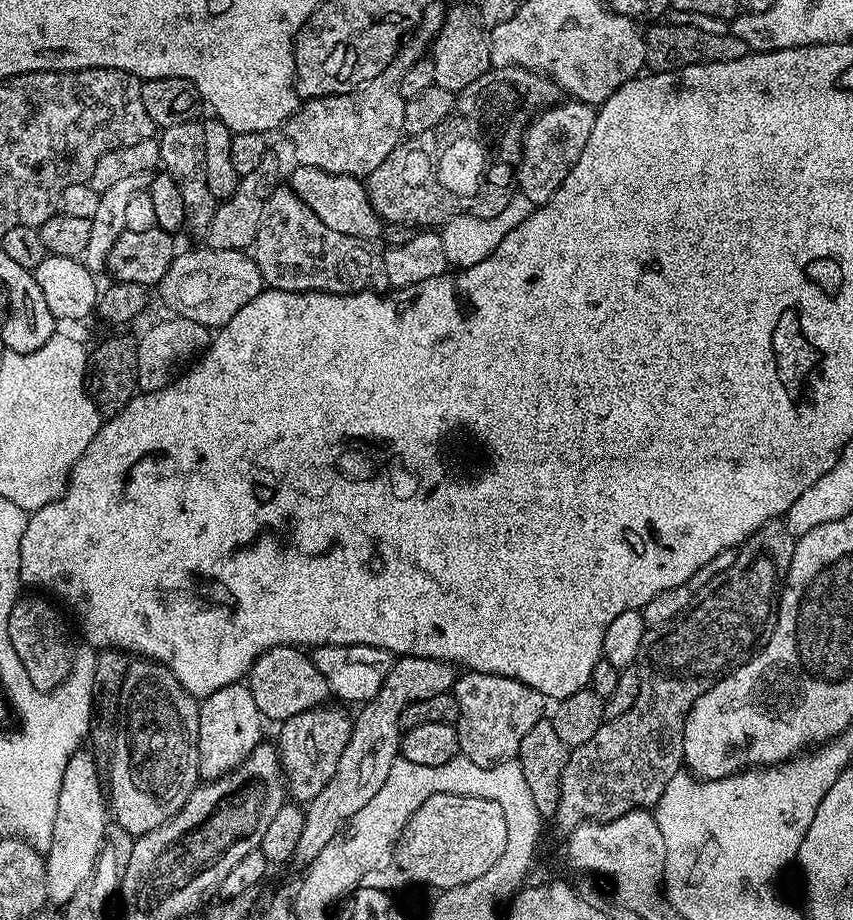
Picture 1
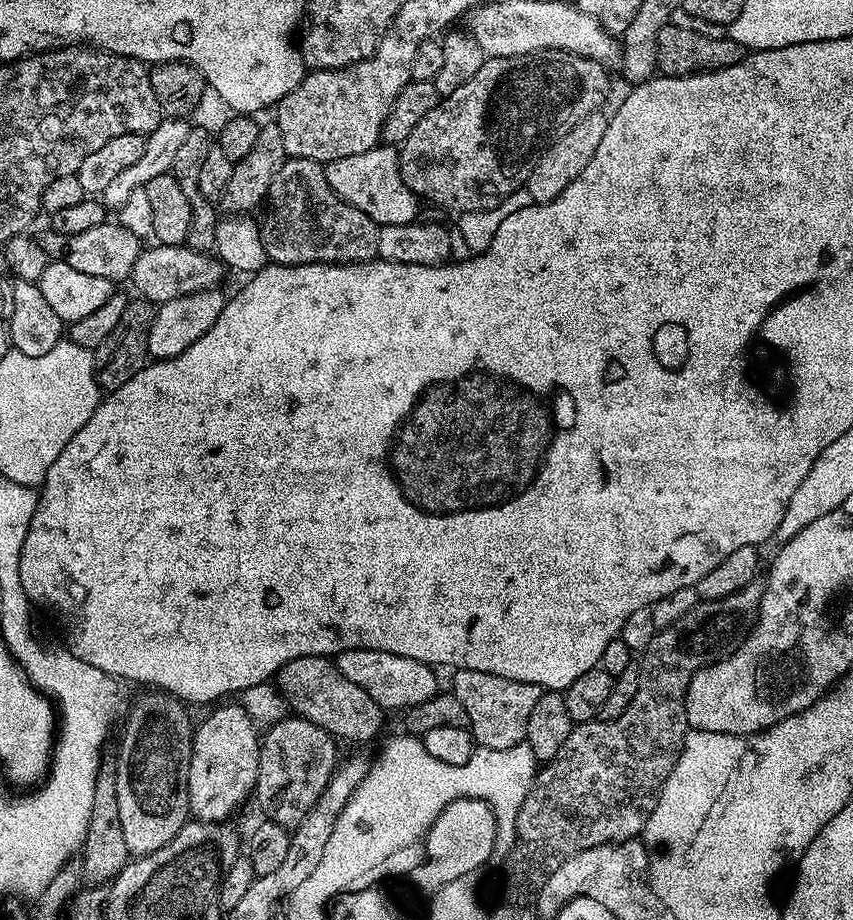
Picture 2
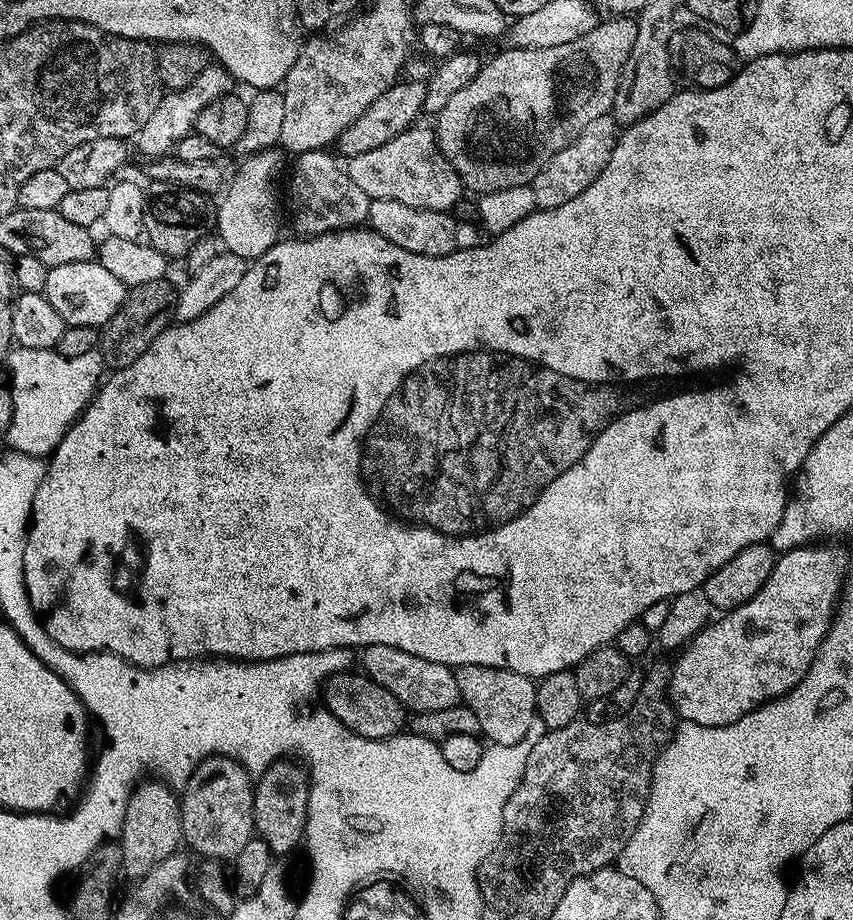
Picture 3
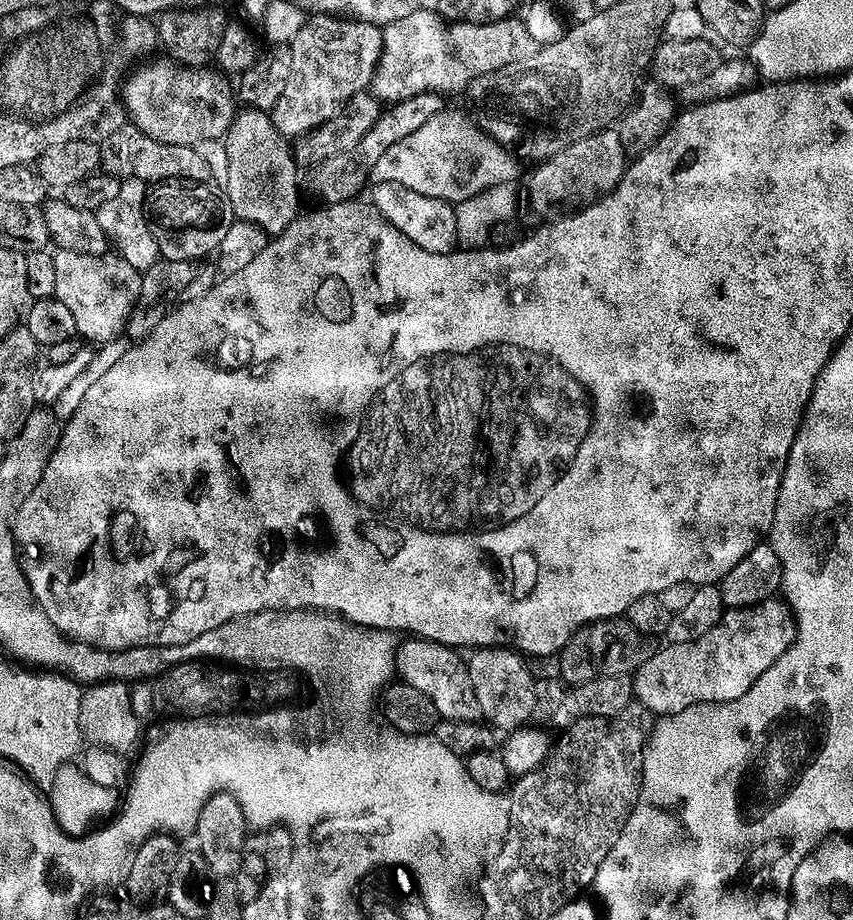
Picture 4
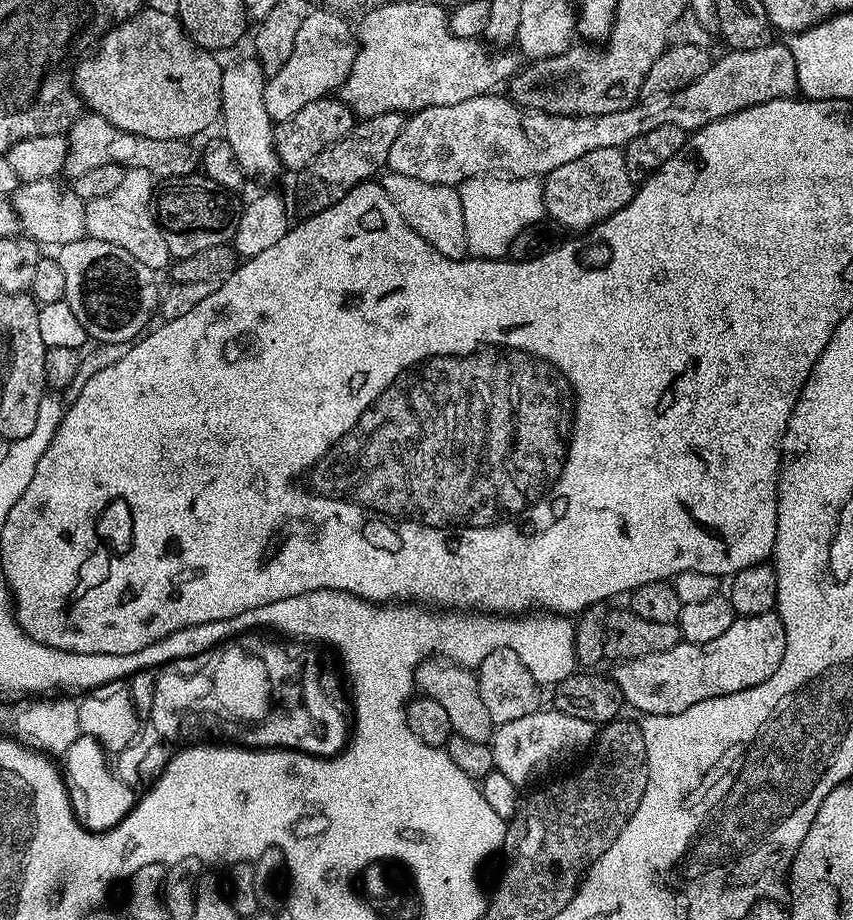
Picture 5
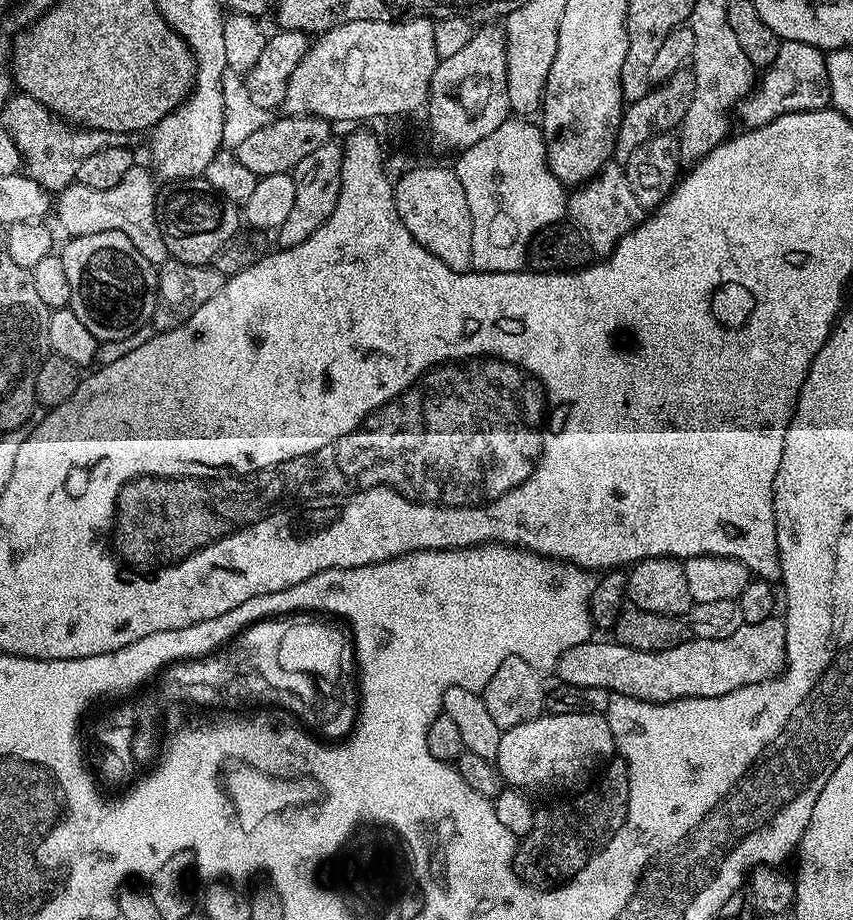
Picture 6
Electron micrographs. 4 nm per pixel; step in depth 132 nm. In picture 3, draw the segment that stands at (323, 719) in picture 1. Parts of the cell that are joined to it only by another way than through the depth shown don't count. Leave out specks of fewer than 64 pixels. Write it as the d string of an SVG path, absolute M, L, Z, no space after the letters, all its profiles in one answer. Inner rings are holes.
M283 760L283 761L276 761L270 767L268 767L264 773L259 775L257 782L255 783L253 789L253 800L252 800L252 818L253 818L253 829L255 833L266 842L268 846L270 846L270 850L275 857L284 858L280 856L284 856L292 851L295 850L303 843L303 836L305 830L305 820L308 817L308 804L309 804L309 779L307 775L307 771L299 764L292 760Z

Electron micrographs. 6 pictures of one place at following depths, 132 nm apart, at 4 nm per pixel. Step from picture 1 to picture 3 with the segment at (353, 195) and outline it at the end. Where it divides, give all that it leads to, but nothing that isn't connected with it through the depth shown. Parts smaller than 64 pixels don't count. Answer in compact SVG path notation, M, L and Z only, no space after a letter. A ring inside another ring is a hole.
M420 127L407 128L398 138L390 138L386 146L378 146L378 150L347 157L346 170L354 178L354 186L360 187L369 200L402 202L402 206L451 213L460 195L465 195L464 183L436 147L433 129Z

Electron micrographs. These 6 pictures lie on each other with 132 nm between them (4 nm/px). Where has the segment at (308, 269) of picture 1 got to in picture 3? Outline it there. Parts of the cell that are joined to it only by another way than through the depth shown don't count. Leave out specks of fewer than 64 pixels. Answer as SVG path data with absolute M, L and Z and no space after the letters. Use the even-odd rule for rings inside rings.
M328 150L302 152L293 159L296 161L292 164L292 177L286 180L286 208L296 215L296 228L300 231L297 233L301 237L355 228L368 219L368 195L354 186L354 178L350 178L345 165L330 153Z

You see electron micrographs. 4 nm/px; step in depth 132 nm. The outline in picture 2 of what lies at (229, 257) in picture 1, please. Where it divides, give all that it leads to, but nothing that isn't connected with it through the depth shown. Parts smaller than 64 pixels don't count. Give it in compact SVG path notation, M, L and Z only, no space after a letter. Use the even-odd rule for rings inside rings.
M157 243L155 247L145 247L141 251L138 262L134 262L134 270L130 277L130 284L140 291L137 293L149 304L159 306L174 298L182 298L207 288L215 288L221 283L219 280L222 264L215 255L196 252L193 248L178 244Z

